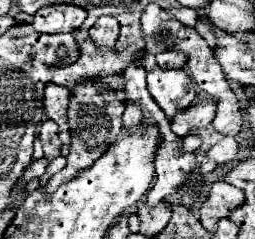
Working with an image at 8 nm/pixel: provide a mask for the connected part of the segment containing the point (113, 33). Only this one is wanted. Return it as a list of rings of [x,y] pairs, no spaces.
[[[101,16],[93,26],[93,34],[89,36],[97,48],[115,48],[119,36],[119,24],[113,16]]]

